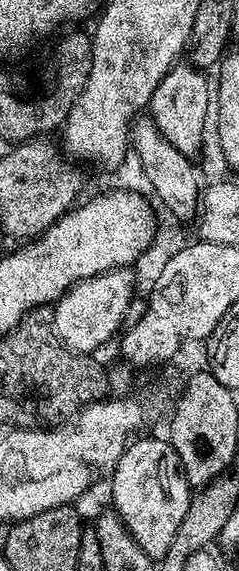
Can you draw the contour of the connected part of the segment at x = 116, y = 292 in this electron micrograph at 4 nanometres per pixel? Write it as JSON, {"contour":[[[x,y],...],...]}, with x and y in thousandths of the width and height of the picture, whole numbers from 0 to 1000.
{"contour":[[[536,469],[452,473],[435,480],[343,490],[297,501],[251,520],[247,529],[230,531],[222,543],[234,545],[222,546],[218,557],[209,555],[209,564],[234,590],[285,611],[381,622],[402,616],[385,613],[444,604],[469,590],[490,590],[506,576],[502,562],[552,529],[552,476]]]}

